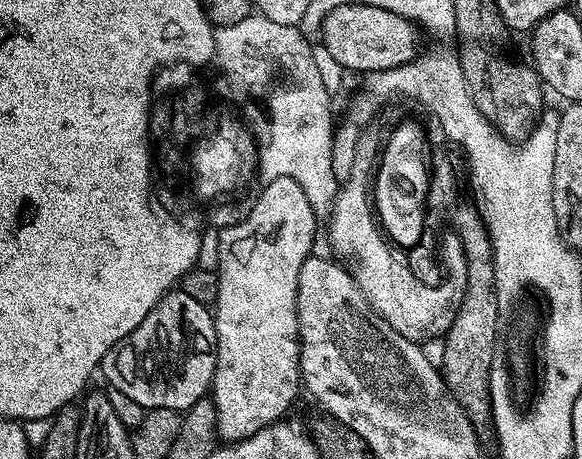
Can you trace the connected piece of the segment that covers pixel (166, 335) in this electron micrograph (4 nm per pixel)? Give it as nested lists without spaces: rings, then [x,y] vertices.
[[[183,288],[170,290],[156,306],[103,357],[101,374],[119,394],[124,394],[135,406],[148,410],[177,410],[186,412],[197,400],[201,400],[211,389],[215,375],[215,315],[203,302],[198,302]]]

